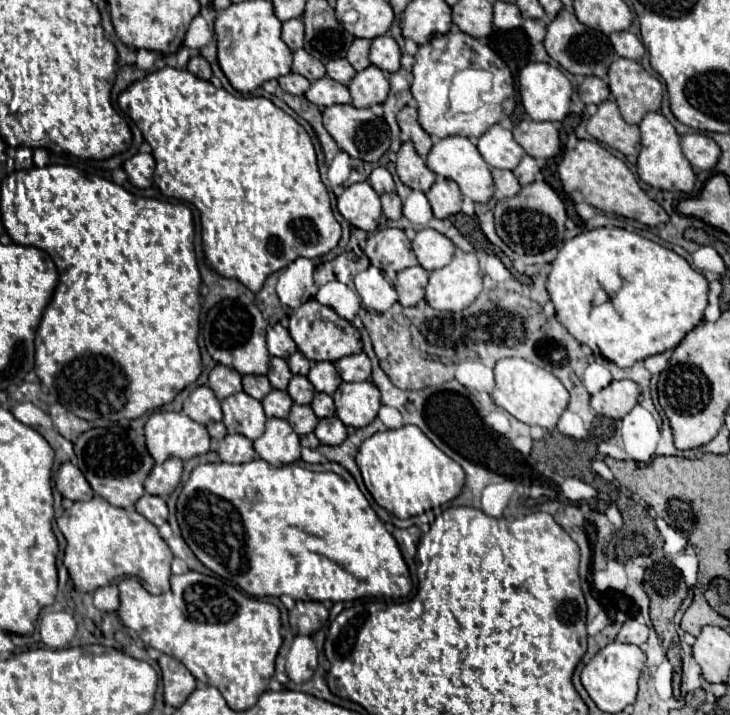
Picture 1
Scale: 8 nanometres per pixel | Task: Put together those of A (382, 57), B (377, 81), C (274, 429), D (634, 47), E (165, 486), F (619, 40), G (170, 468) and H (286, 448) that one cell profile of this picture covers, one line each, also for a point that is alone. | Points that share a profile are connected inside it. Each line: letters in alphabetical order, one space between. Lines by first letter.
A
B
C H
D F
E G

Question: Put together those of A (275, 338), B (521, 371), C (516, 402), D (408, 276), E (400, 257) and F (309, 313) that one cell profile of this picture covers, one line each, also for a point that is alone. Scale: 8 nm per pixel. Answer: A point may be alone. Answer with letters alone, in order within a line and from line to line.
A
B C
D
E
F

